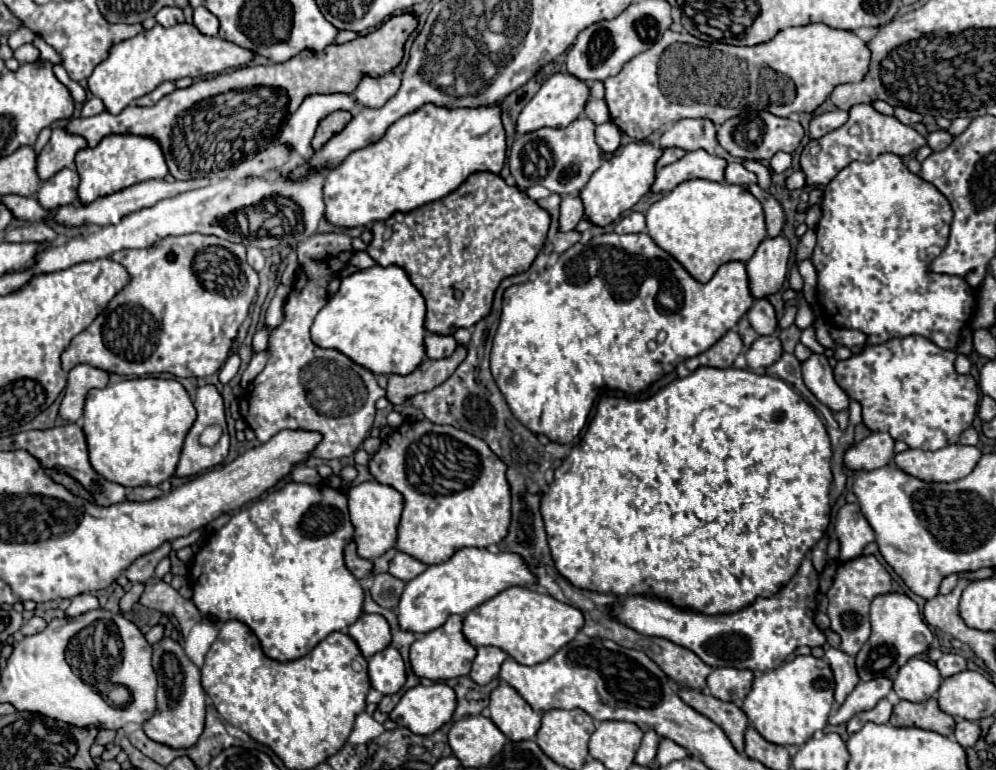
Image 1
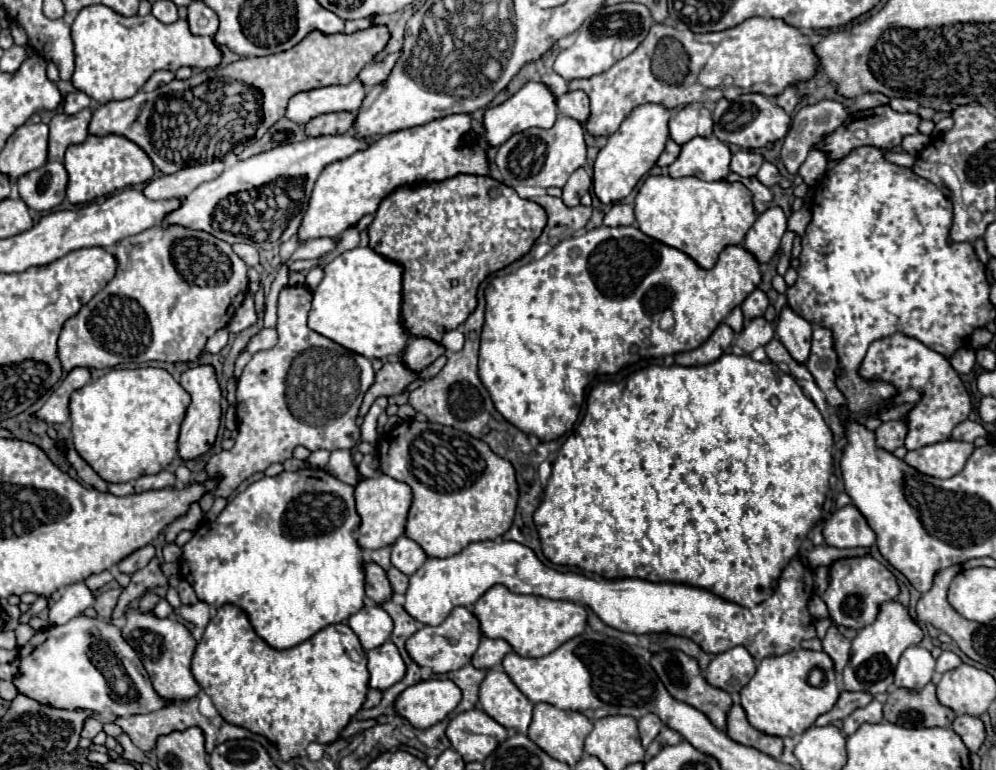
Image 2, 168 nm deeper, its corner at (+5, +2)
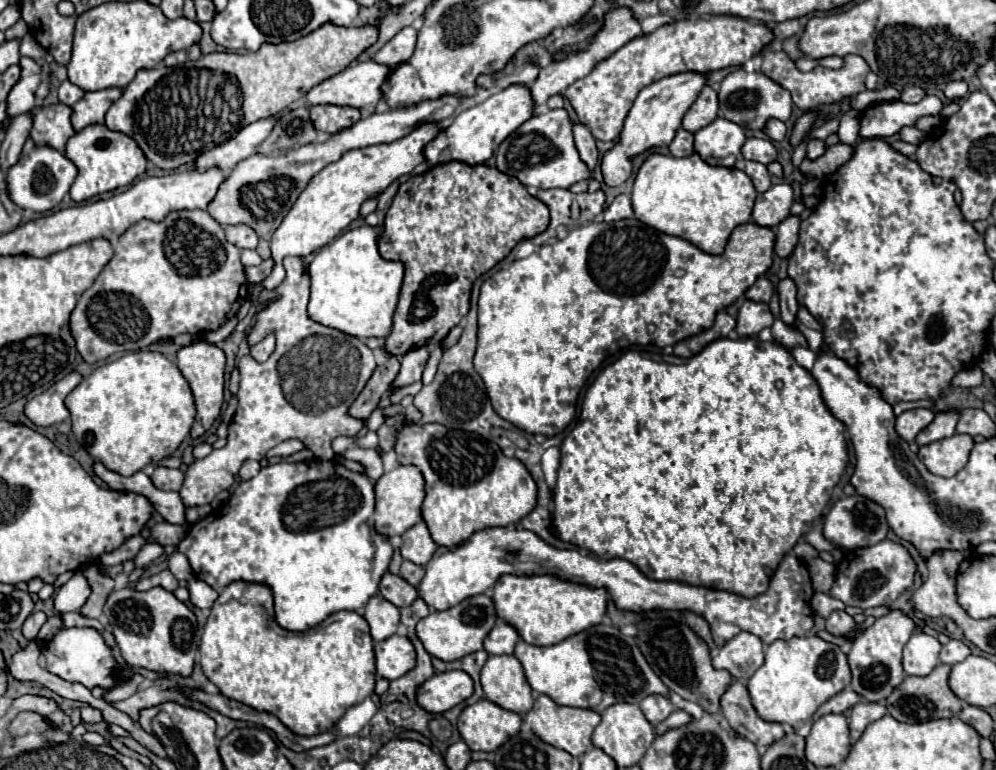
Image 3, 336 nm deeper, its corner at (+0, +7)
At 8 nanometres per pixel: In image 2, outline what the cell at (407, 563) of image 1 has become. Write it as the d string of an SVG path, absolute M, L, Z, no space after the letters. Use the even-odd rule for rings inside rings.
M405 534L393 544L393 552L391 552L391 564L395 568L399 568L403 574L411 576L413 572L417 572L421 568L421 564L427 560L427 554L423 552L423 548L407 538Z

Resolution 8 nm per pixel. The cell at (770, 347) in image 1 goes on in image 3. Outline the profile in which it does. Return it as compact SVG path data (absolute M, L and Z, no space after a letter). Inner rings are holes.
M744 301L736 319L736 333L740 337L756 337L764 327L772 327L774 317L766 303Z

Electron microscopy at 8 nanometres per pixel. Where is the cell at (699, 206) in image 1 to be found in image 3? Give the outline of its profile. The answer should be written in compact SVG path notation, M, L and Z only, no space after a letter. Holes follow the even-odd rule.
M696 153L682 159L672 155L650 155L636 175L632 209L644 225L666 235L682 237L704 253L720 255L734 227L750 221L756 195L750 177L734 167L712 167Z

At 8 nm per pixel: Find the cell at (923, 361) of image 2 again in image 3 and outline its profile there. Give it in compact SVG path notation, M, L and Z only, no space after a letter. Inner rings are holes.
M948 409L948 411L942 411L934 417L934 421L922 429L916 437L916 443L918 445L928 445L928 443L934 443L934 441L940 441L944 437L952 437L956 433L956 423L958 423L958 417L960 413L956 409Z

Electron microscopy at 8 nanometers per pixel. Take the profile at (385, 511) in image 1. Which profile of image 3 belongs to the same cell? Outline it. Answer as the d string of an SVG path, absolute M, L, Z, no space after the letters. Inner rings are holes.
M400 465L390 473L384 473L376 485L376 511L374 511L374 527L382 537L402 535L406 529L422 521L420 505L424 499L424 477L410 465Z

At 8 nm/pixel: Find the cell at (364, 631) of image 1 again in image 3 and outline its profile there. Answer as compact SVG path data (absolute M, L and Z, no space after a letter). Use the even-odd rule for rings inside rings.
M376 593L364 607L364 619L370 625L370 635L374 641L384 641L392 637L400 623L400 611L396 605L386 601L380 593Z

